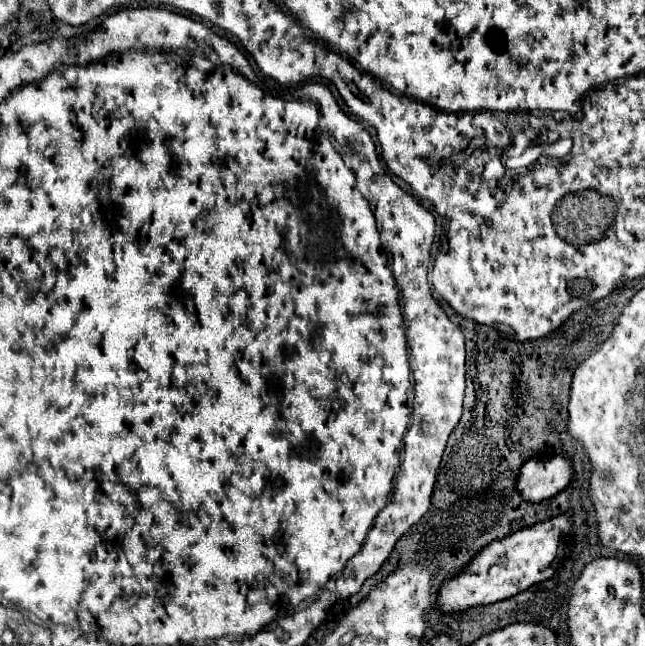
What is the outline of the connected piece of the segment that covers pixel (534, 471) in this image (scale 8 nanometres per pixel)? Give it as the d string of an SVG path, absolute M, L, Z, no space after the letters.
M563 456L531 458L521 466L515 488L519 488L519 496L523 500L541 502L565 490L571 482L571 476L571 462Z

